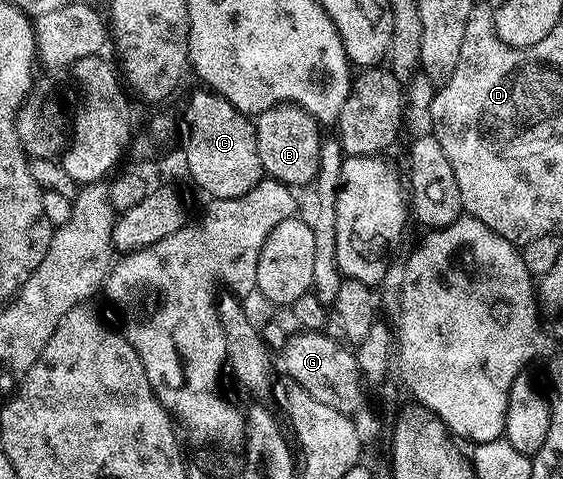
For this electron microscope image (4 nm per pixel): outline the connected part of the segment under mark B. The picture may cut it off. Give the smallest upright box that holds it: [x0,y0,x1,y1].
[254,103,324,189]

